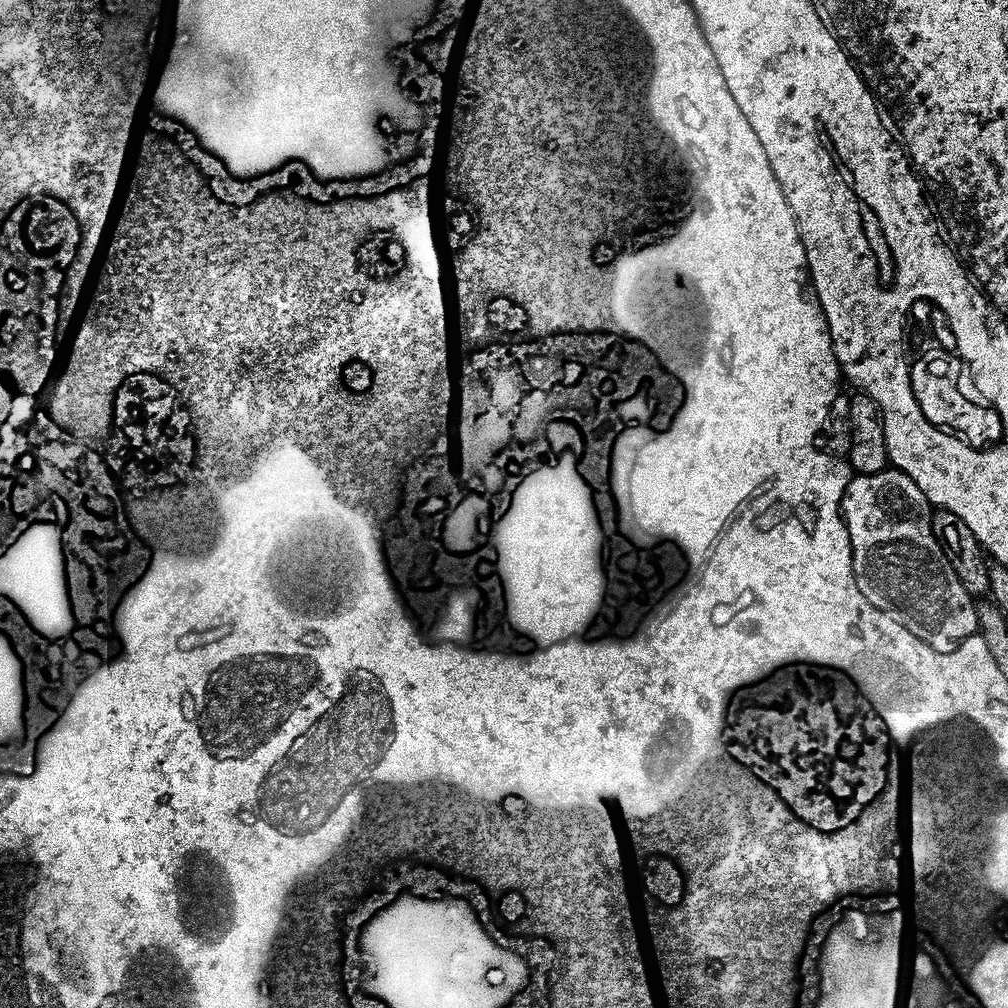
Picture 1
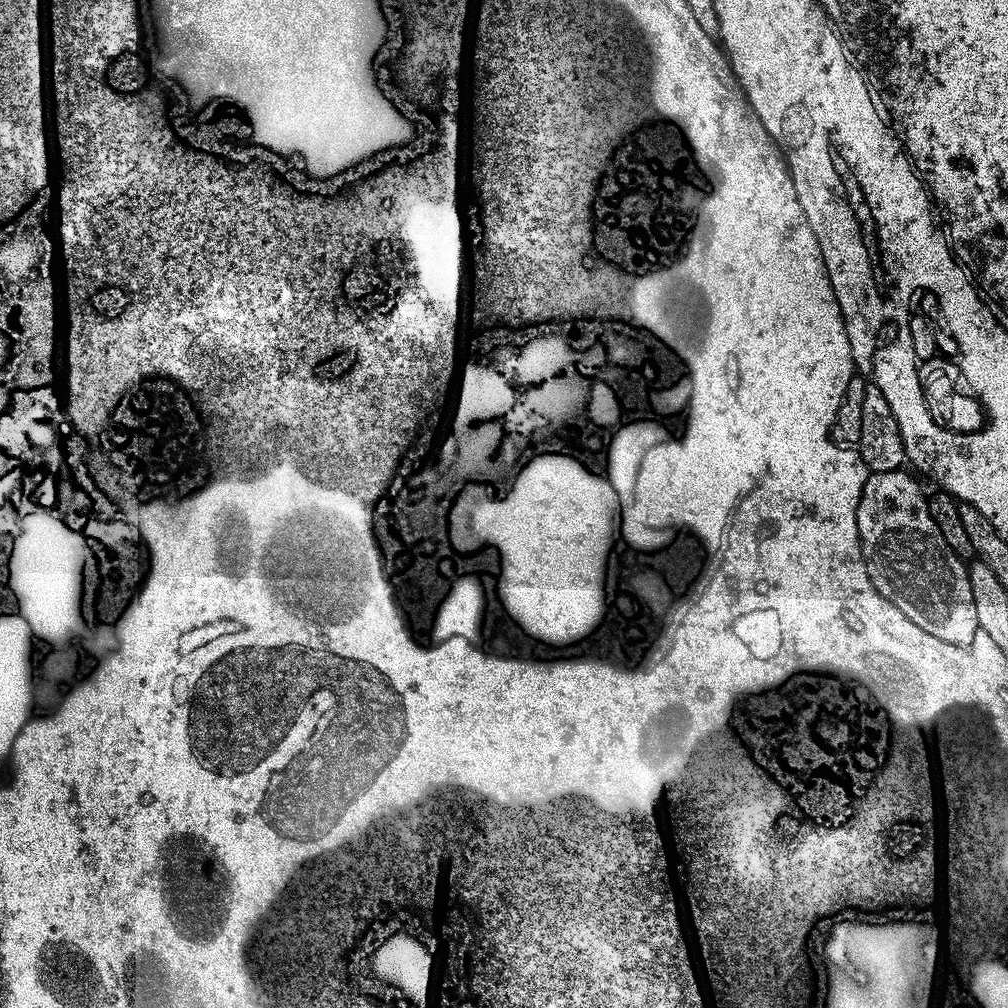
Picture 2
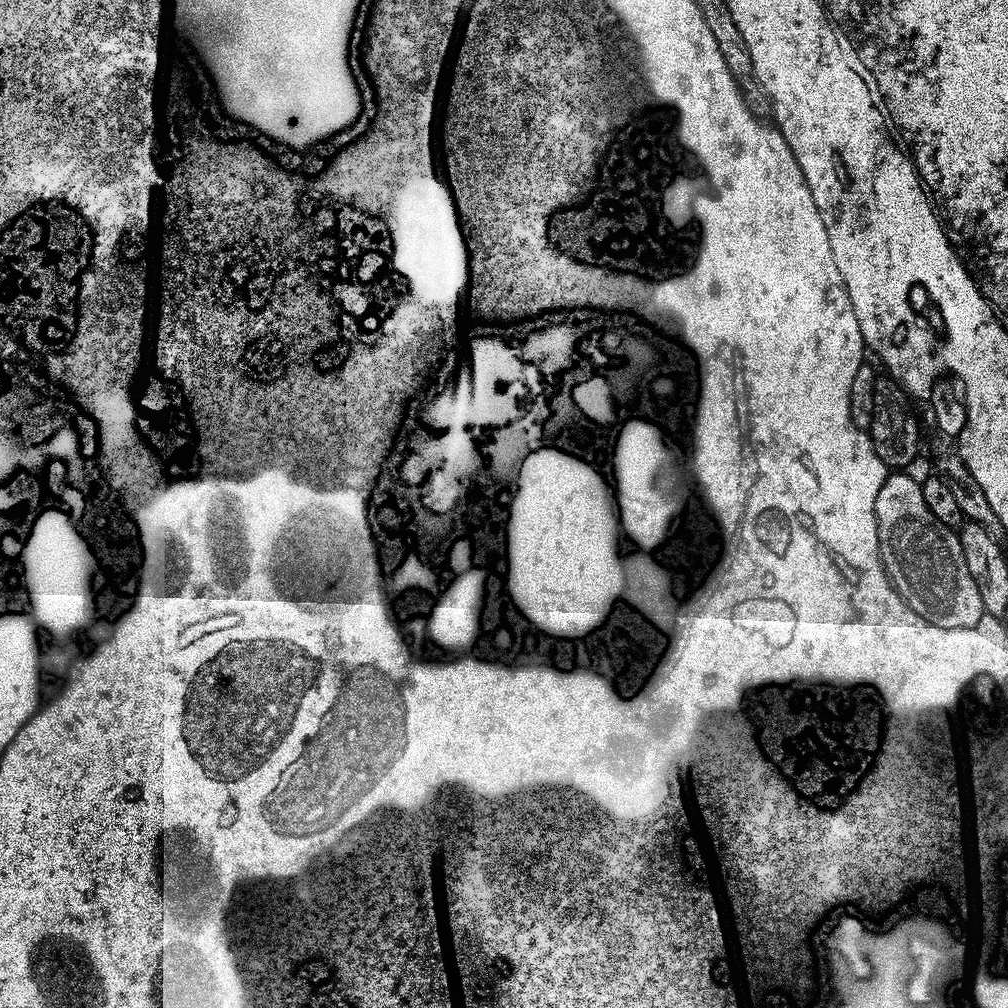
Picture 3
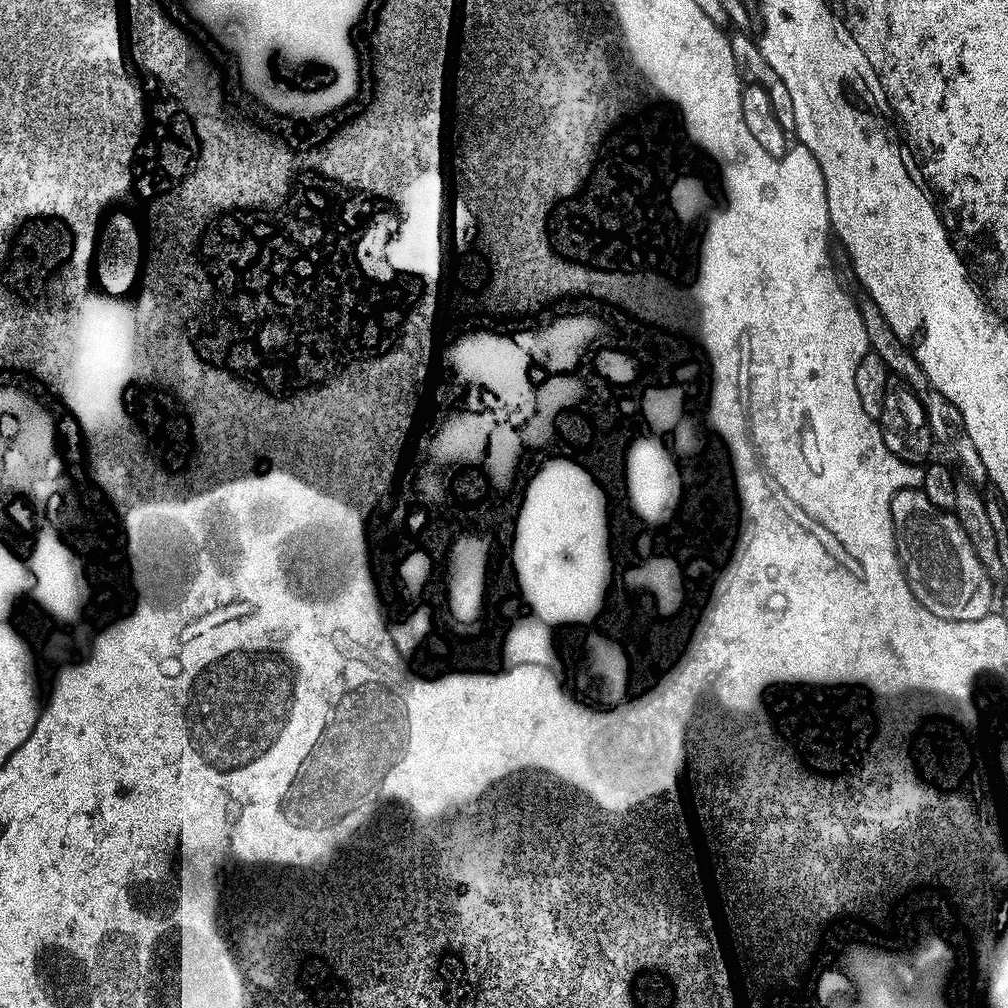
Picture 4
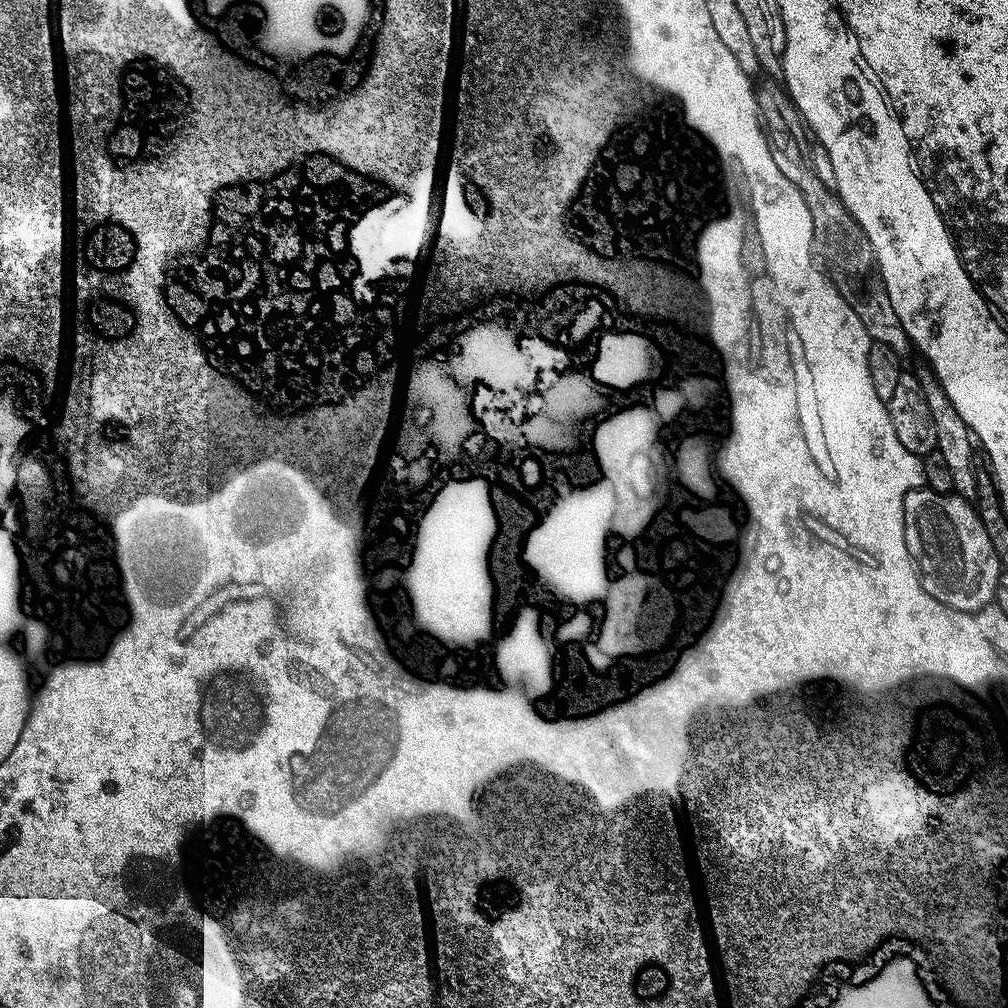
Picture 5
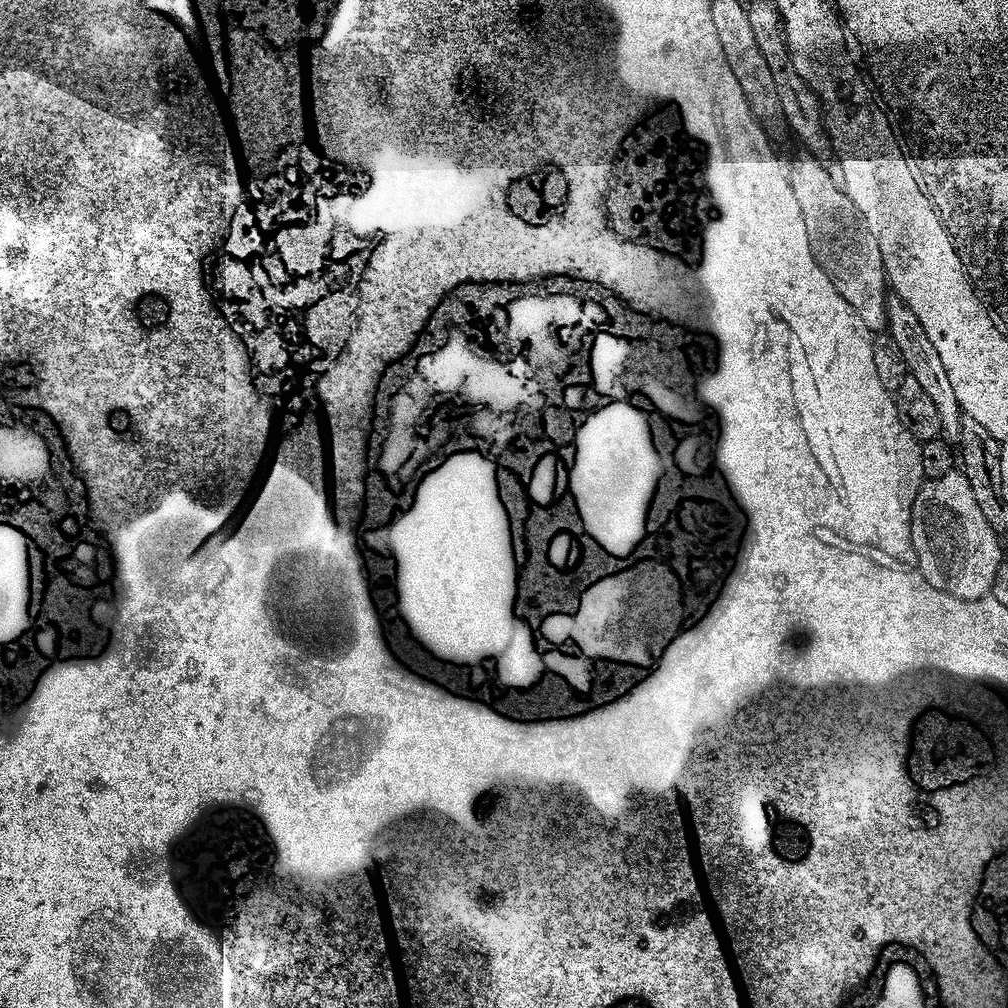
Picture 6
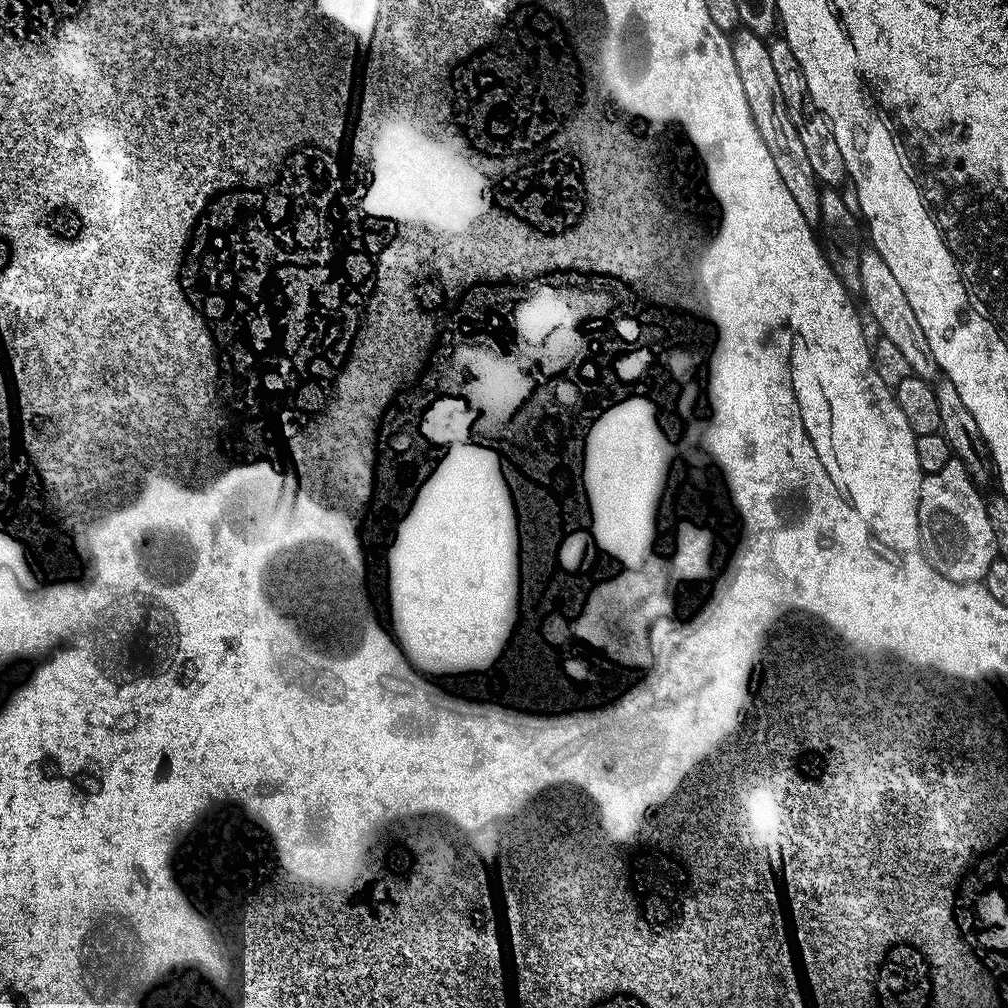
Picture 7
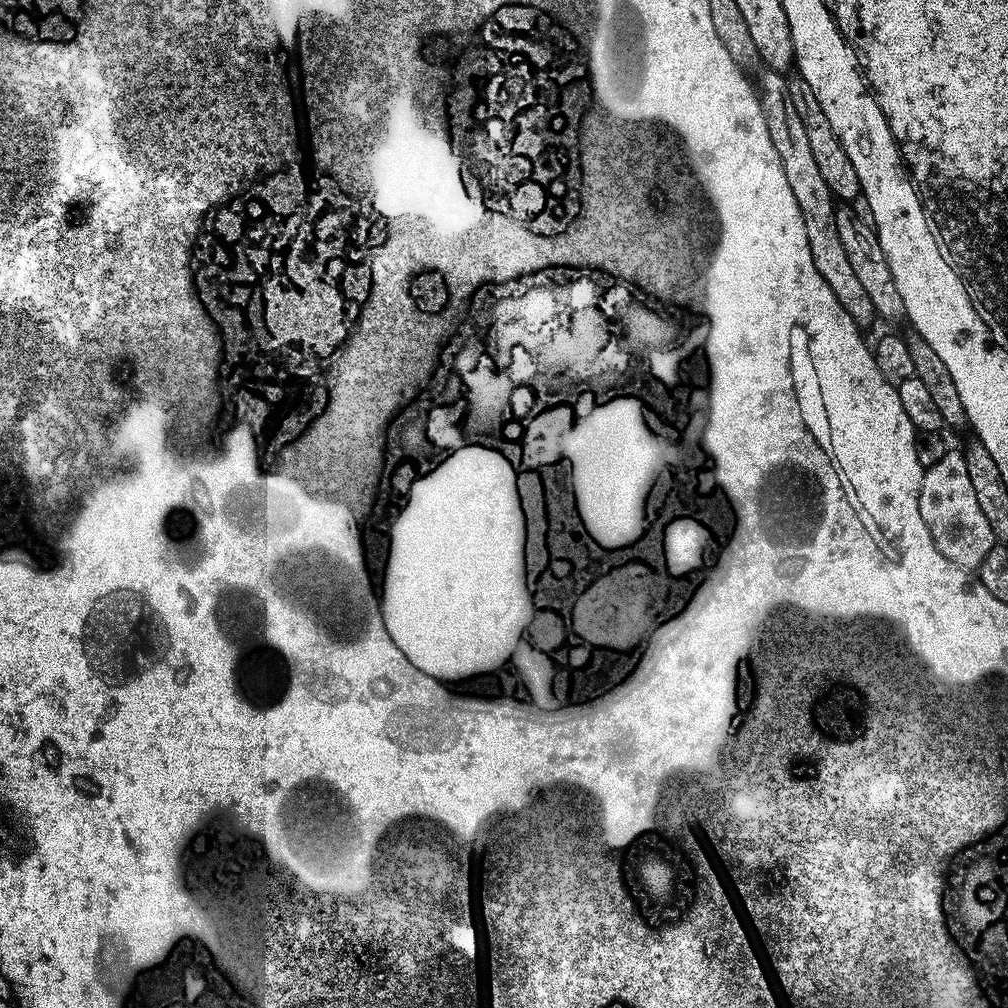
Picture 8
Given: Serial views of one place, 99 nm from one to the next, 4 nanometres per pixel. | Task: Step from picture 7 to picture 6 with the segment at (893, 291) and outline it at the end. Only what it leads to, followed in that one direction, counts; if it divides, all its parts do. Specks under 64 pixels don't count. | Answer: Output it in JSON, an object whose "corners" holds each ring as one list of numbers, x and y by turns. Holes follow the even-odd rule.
{"corners":[[892,294,886,300,886,315,888,317,887,335,891,343,902,350,902,358,907,375,912,376,922,385,922,390,929,396,930,402,934,402,934,407,938,410,941,433,949,441,956,442,960,439,960,403,958,397,954,395,954,386,950,386,950,378,946,378,946,366,942,366,942,358,938,358,938,350,934,350,934,342,926,338,926,330,922,330,922,322,914,318,914,310,906,306,899,296]]}

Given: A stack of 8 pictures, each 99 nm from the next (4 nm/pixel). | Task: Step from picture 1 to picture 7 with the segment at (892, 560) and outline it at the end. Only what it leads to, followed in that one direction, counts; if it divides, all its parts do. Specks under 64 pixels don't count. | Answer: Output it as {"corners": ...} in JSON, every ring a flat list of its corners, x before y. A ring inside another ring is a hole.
{"corners":[[953,458,942,466,942,470,930,472,920,483,920,497,918,498,918,526,920,527,920,546,924,550,928,561,938,572,950,578,950,582,959,584,974,584,983,581,986,570,990,570,990,562,998,558,994,526,990,526,990,514,985,497,980,497,981,489,970,478,963,462]]}

